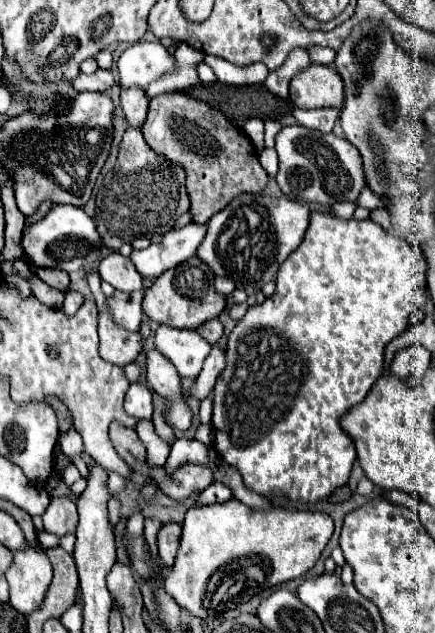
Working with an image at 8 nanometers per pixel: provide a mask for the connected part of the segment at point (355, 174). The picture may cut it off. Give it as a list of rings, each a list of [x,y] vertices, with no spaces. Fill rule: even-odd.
[[[283,127],[277,137],[275,137],[275,151],[279,157],[279,171],[277,171],[277,185],[281,191],[295,201],[305,201],[305,203],[319,203],[323,207],[331,207],[341,201],[355,201],[365,185],[365,173],[363,167],[359,165],[357,149],[351,143],[341,145],[339,151],[329,151],[319,149],[317,145],[311,147],[309,153],[309,129],[307,127]],[[323,151],[323,153],[319,153]],[[335,173],[345,173],[343,177]]]

